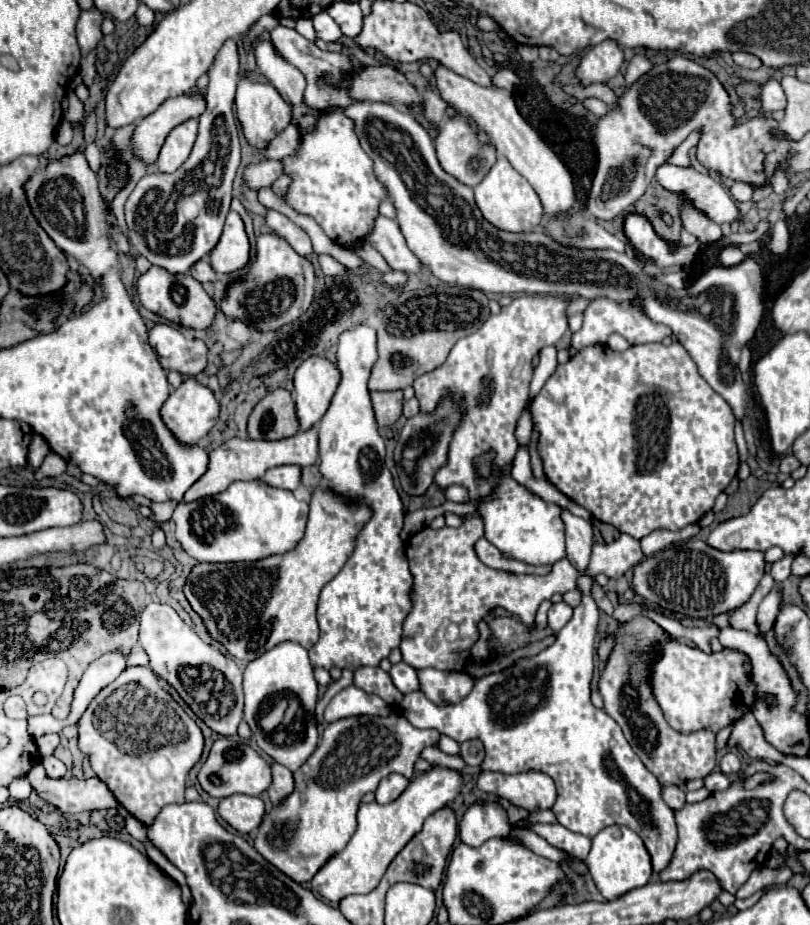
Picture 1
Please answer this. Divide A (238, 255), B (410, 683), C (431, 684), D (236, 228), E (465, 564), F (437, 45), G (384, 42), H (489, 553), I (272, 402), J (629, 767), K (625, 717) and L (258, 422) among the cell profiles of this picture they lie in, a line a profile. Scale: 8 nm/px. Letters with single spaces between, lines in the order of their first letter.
A D
B
C
E
F G
H
I L
J
K

